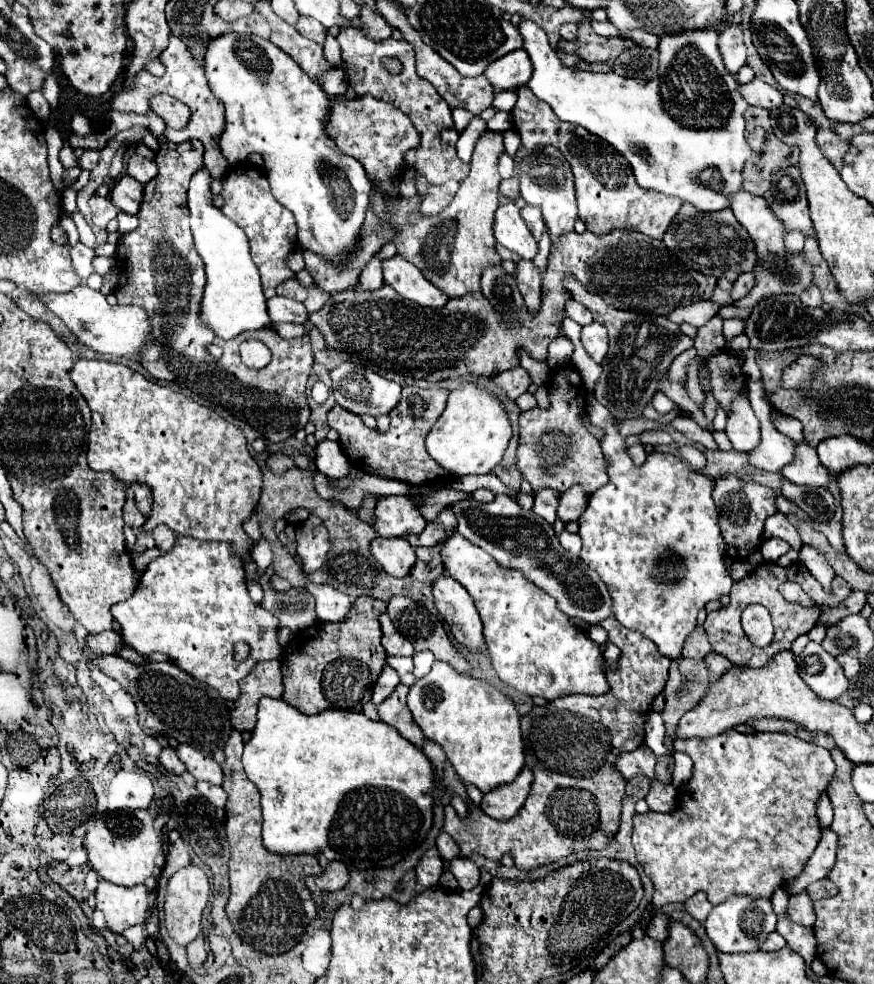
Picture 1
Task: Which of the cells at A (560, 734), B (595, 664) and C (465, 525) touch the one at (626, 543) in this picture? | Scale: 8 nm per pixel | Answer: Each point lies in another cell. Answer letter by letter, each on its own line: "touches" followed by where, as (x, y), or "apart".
A: touches (643, 635)
B: apart
C: touches (600, 580)

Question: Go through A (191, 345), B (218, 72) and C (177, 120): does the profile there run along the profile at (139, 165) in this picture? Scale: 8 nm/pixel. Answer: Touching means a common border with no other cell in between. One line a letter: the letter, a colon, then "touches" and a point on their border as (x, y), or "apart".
A: touches (157, 172)
B: apart
C: apart

